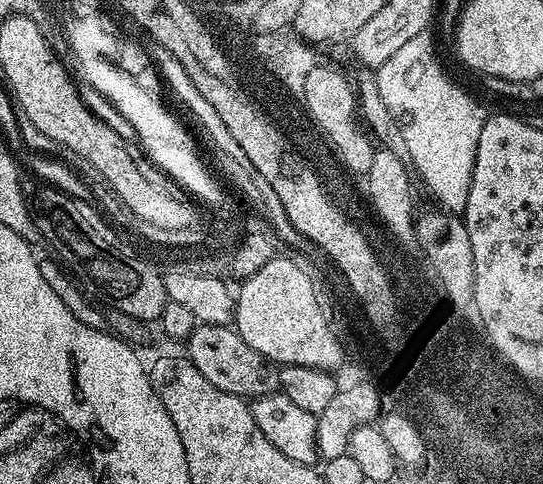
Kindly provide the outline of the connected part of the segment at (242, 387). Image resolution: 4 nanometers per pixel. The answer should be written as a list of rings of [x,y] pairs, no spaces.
[[[196,325],[185,343],[185,349],[186,357],[195,365],[197,372],[201,372],[201,376],[205,376],[213,388],[221,388],[221,392],[236,394],[244,400],[254,400],[279,390],[276,363],[249,348],[249,344],[241,340],[238,330],[231,326]]]

